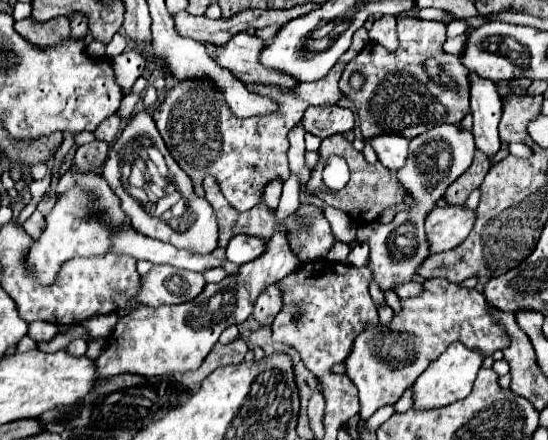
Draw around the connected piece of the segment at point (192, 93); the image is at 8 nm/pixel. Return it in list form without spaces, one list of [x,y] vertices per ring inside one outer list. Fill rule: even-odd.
[[[366,28],[356,30],[346,54],[334,64],[328,76],[324,76],[318,82],[298,84],[294,90],[286,90],[282,86],[250,84],[248,88],[252,92],[270,96],[280,104],[280,110],[270,116],[256,116],[248,120],[236,118],[234,114],[230,114],[228,106],[224,104],[222,94],[212,84],[202,80],[186,80],[180,82],[176,88],[170,88],[166,92],[164,102],[158,106],[158,110],[152,116],[170,154],[180,164],[180,168],[192,178],[194,192],[198,196],[204,196],[202,180],[206,174],[212,174],[220,184],[220,190],[224,198],[230,202],[230,206],[234,206],[238,212],[246,212],[258,204],[258,198],[270,180],[274,180],[276,176],[286,180],[290,176],[288,160],[286,160],[288,130],[296,122],[300,122],[304,110],[310,104],[326,106],[338,102],[338,98],[342,96],[338,88],[340,74],[346,62],[350,62],[366,46],[366,42],[368,42],[368,30]]]

